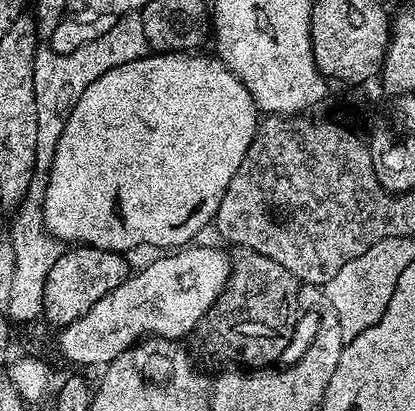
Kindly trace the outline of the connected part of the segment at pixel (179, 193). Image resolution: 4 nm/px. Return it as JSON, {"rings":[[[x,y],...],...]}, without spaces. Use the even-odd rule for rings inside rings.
{"rings":[[[165,52],[163,54],[145,54],[134,62],[126,62],[122,66],[114,66],[114,70],[106,70],[78,98],[74,110],[70,110],[70,118],[66,118],[66,126],[62,130],[62,138],[58,138],[58,150],[54,150],[52,164],[48,168],[44,188],[44,224],[48,231],[61,242],[73,245],[91,246],[128,254],[131,248],[140,248],[149,244],[156,250],[176,250],[188,246],[204,227],[211,225],[216,219],[216,211],[222,202],[222,194],[226,194],[226,186],[230,186],[230,178],[242,166],[242,158],[246,158],[246,150],[250,150],[250,142],[256,133],[258,109],[252,95],[242,86],[229,68],[211,55],[189,54],[187,52]]]}

